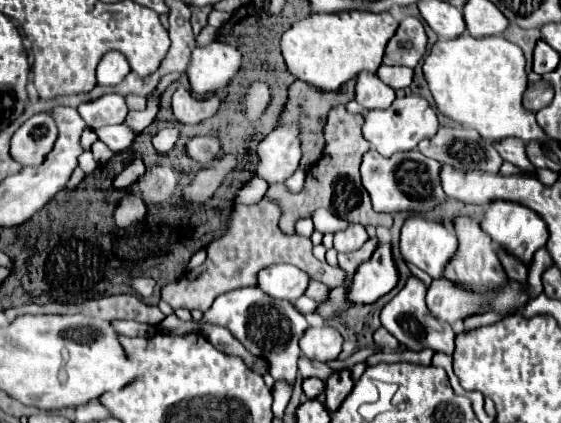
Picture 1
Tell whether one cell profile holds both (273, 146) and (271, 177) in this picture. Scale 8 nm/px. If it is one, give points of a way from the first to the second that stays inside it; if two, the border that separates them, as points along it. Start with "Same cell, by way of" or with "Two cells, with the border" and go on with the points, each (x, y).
Same cell, by way of (273, 162)

